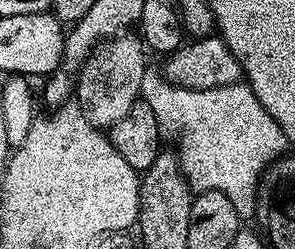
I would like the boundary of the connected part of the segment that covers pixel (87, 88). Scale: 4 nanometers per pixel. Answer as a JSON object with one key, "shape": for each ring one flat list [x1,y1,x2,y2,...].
{"shape":[[118,35,102,44,96,50,95,59,84,62,81,73,81,82,76,82,76,104,81,107,81,114,85,117,86,124,96,131,108,131,113,128,119,119,131,111,131,107,137,104,141,93,141,80,147,72,145,65,146,54,143,45,136,36]]}

